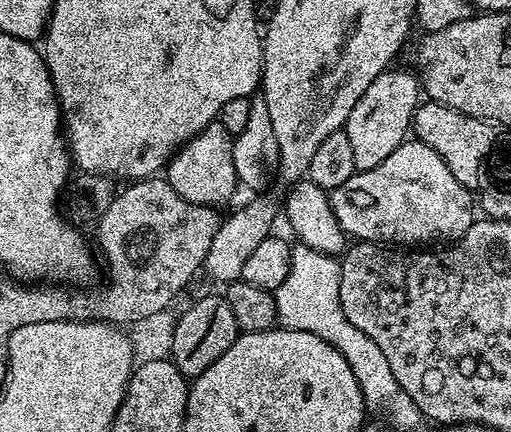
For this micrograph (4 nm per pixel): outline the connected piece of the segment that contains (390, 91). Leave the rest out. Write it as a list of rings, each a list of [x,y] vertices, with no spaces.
[[[388,68],[365,88],[361,100],[353,104],[346,124],[349,141],[353,143],[353,164],[356,171],[377,168],[387,156],[409,138],[415,121],[415,109],[421,104],[421,87],[418,77],[410,69]]]

